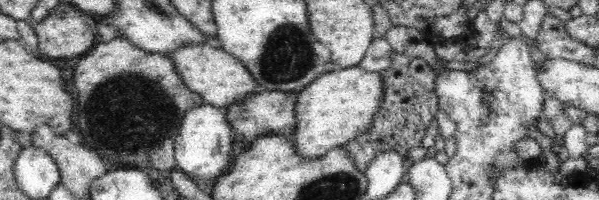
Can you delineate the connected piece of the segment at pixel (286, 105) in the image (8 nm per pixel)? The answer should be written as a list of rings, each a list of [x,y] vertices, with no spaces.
[[[264,90],[249,95],[248,98],[242,99],[241,102],[233,103],[225,109],[226,118],[230,121],[233,128],[232,136],[240,134],[242,138],[255,141],[257,138],[268,135],[287,135],[293,134],[296,130],[296,107],[298,96],[296,93],[284,93],[276,90]]]

